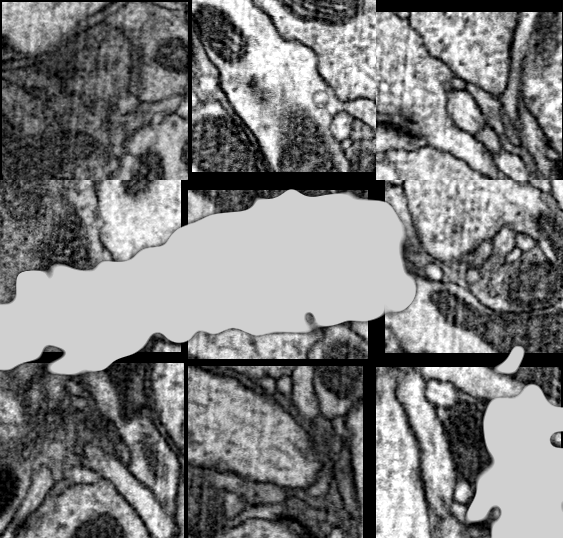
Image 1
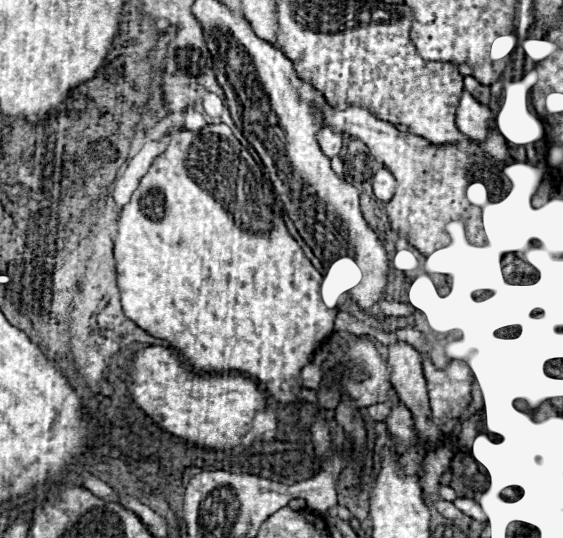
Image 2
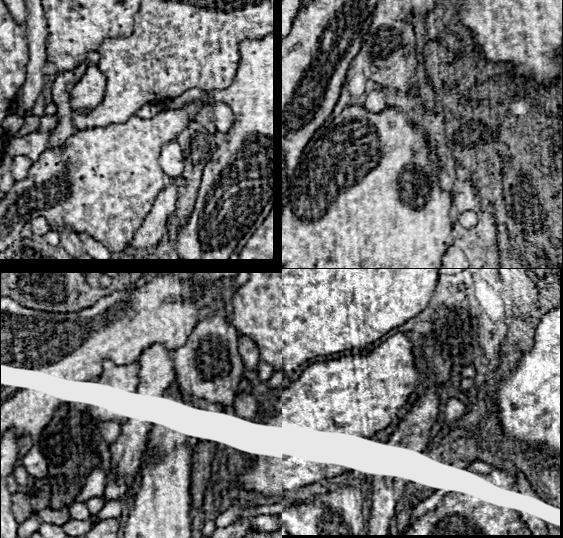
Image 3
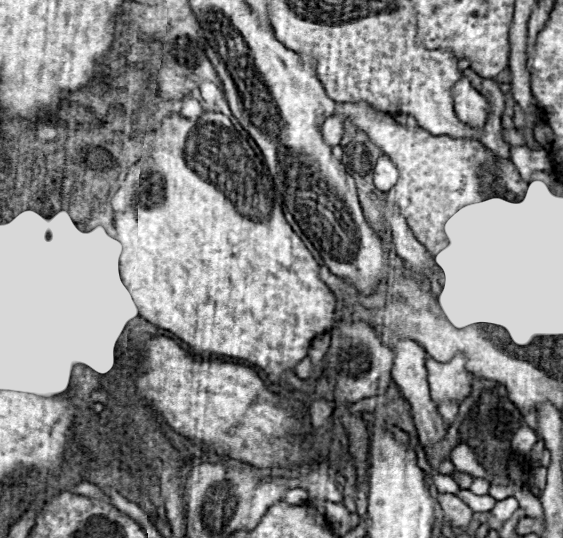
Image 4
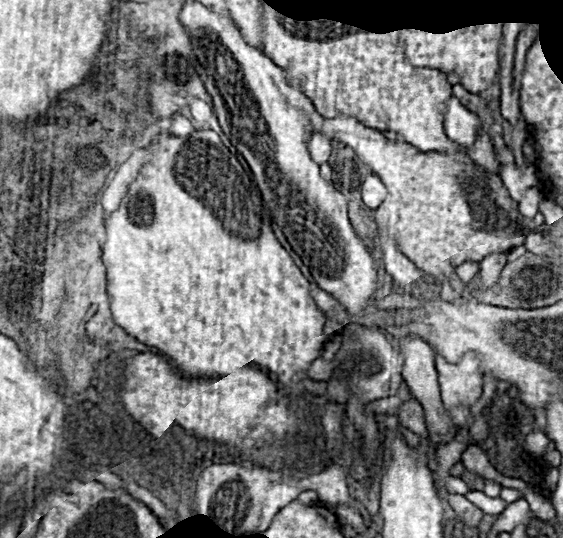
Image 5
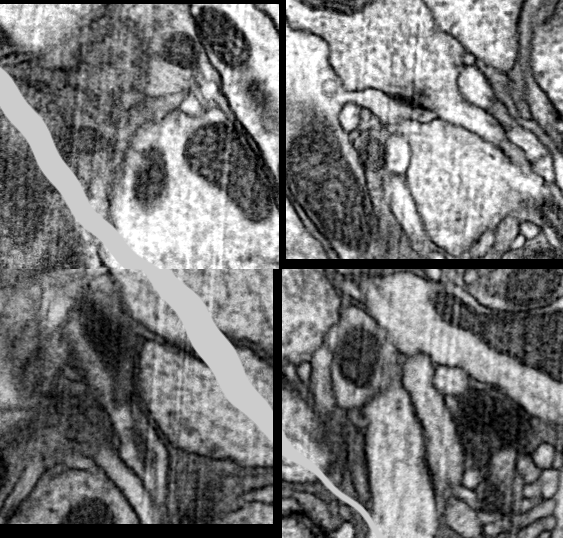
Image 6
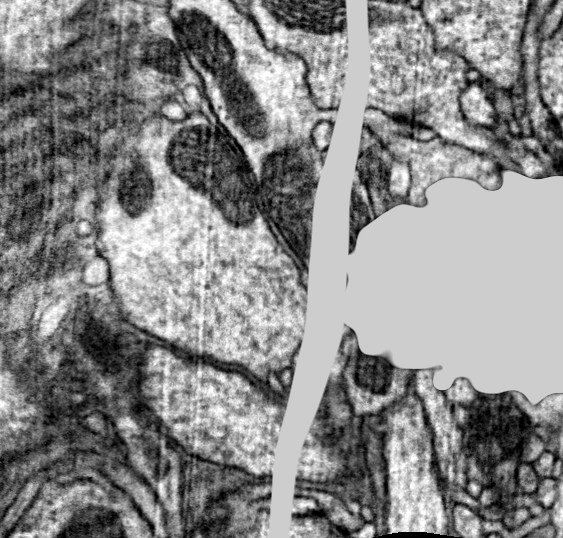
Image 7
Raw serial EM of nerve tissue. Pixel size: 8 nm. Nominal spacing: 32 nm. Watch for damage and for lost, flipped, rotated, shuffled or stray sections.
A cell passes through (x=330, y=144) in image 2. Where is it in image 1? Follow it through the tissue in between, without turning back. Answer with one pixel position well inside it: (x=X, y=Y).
(x=342, y=127)

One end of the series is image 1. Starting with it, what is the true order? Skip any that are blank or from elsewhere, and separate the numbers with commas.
1, 6, 7, 3, 4, 5, 2

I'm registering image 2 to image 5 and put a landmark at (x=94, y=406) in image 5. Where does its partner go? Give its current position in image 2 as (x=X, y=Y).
(x=105, y=399)

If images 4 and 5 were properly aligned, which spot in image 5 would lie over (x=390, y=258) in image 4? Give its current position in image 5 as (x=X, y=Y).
(x=379, y=274)

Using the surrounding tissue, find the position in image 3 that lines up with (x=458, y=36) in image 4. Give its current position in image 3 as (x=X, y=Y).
(x=97, y=28)

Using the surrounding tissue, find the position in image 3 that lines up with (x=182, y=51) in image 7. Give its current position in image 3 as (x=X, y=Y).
(x=368, y=36)

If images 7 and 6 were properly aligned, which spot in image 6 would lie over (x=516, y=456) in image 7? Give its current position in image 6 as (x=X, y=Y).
(x=515, y=447)

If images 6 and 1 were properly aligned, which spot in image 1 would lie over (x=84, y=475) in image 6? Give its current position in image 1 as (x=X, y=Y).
(x=92, y=489)

